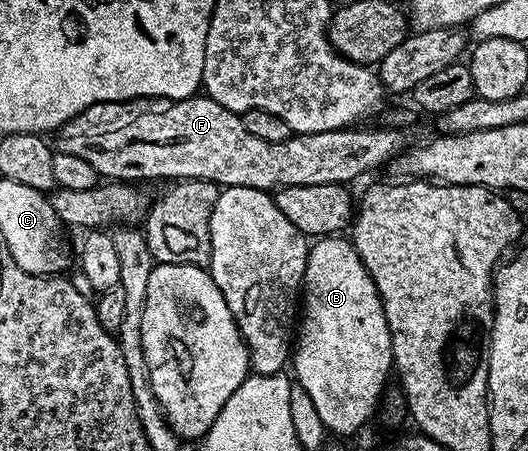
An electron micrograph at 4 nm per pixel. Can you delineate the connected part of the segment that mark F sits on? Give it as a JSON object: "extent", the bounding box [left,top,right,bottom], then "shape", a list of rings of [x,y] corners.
{"extent":[54,95,414,191],"shape":[[[197,95],[181,101],[173,101],[163,106],[165,109],[152,109],[149,113],[140,113],[136,118],[116,126],[114,129],[100,129],[94,133],[70,131],[64,127],[55,134],[54,145],[66,155],[78,155],[78,159],[94,167],[97,178],[112,183],[144,183],[140,181],[164,181],[179,179],[182,181],[212,181],[221,187],[254,187],[265,191],[275,191],[282,187],[295,185],[317,185],[334,183],[343,185],[352,183],[355,177],[363,173],[372,173],[375,169],[387,166],[399,153],[405,152],[413,144],[414,138],[404,127],[379,127],[380,129],[358,129],[349,127],[322,131],[321,133],[298,133],[287,137],[285,141],[270,143],[250,135],[246,131],[240,114],[222,107],[213,97]]]}

